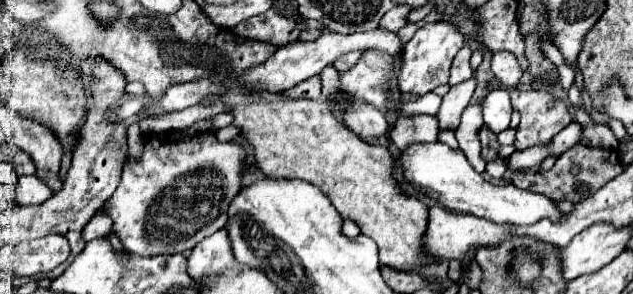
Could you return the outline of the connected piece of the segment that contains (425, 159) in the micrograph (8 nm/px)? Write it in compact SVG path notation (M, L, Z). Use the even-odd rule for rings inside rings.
M414 143L406 147L400 155L404 163L404 175L408 181L416 183L428 197L436 199L450 211L470 213L500 225L532 225L540 219L562 219L562 211L546 195L536 195L532 191L518 189L516 185L490 185L480 173L472 169L462 151L450 149L444 143Z

